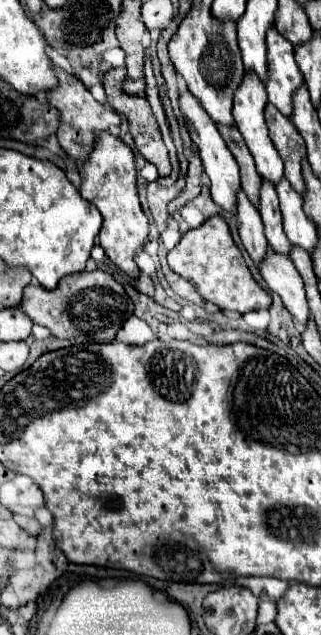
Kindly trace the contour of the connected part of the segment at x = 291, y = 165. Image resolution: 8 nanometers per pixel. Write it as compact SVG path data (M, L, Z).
M267 103L265 107L265 121L269 127L271 141L283 159L285 177L289 179L293 189L303 195L305 183L301 177L301 159L305 157L305 145L303 139L299 137L299 131L291 123L291 119L283 117L271 103Z

